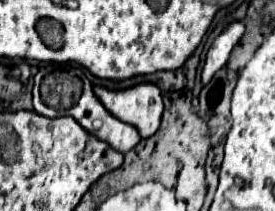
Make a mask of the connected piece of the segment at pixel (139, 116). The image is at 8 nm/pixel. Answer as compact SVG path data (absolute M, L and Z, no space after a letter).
M141 83L123 91L95 87L95 95L113 117L133 125L141 139L157 133L163 113L163 99L161 91L153 83Z

